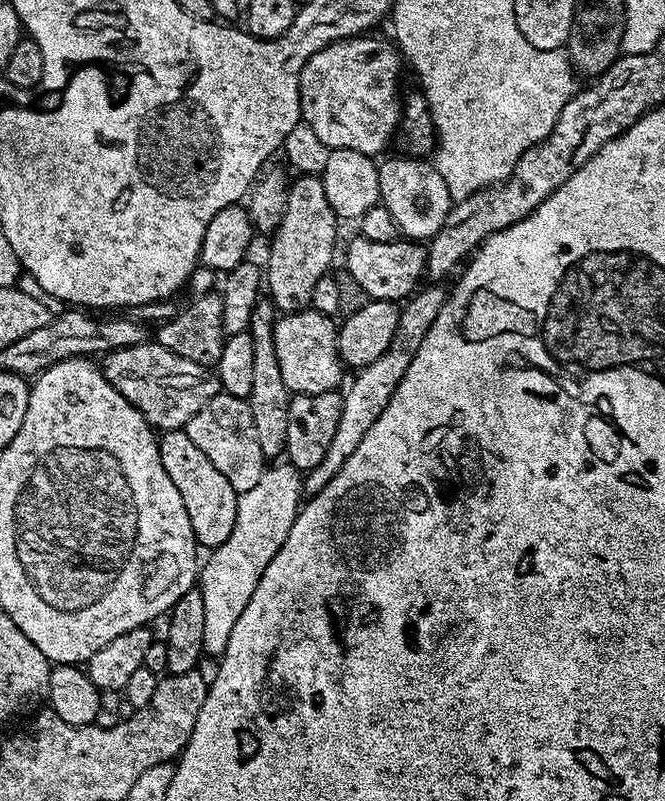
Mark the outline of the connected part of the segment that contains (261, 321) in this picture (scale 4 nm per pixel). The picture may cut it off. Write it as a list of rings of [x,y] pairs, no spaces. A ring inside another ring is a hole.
[[[262,298],[254,306],[254,314],[250,314],[248,333],[254,342],[254,367],[250,374],[254,383],[250,386],[250,394],[246,397],[250,406],[250,414],[254,414],[254,431],[258,434],[258,446],[266,458],[280,458],[285,455],[286,422],[292,396],[282,380],[281,369],[275,354],[274,328],[278,319],[276,307],[271,299]]]

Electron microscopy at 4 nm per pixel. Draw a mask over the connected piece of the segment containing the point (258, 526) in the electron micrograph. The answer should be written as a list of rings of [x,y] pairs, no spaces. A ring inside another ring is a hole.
[[[276,462],[273,466],[265,467],[262,478],[250,490],[239,493],[236,501],[236,517],[234,518],[234,530],[230,530],[230,538],[222,542],[222,546],[211,549],[208,561],[203,561],[198,572],[198,590],[202,594],[202,611],[204,616],[204,627],[202,629],[202,642],[204,651],[208,656],[200,658],[196,671],[200,673],[202,680],[212,684],[218,678],[220,663],[216,658],[223,657],[226,650],[226,642],[230,642],[230,633],[242,610],[246,610],[246,602],[250,602],[250,594],[258,586],[266,566],[270,566],[270,558],[282,550],[282,542],[286,542],[286,534],[290,534],[290,526],[294,526],[297,515],[302,507],[302,473],[293,464],[287,462]]]

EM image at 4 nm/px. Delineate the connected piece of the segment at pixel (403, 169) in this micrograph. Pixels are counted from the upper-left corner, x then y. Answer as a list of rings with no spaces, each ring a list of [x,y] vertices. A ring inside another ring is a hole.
[[[395,155],[389,160],[381,159],[378,164],[380,203],[390,210],[394,222],[407,239],[427,242],[444,225],[448,211],[452,209],[454,202],[450,190],[446,190],[446,182],[442,174],[438,174],[435,163],[424,158]]]

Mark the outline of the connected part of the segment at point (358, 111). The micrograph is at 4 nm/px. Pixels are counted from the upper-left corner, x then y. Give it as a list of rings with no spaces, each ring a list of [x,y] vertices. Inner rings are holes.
[[[361,34],[346,40],[335,40],[309,58],[300,71],[300,114],[303,122],[318,134],[328,148],[358,150],[358,154],[376,158],[391,140],[393,143],[400,126],[402,53],[391,39],[375,40],[374,37],[372,34]]]

